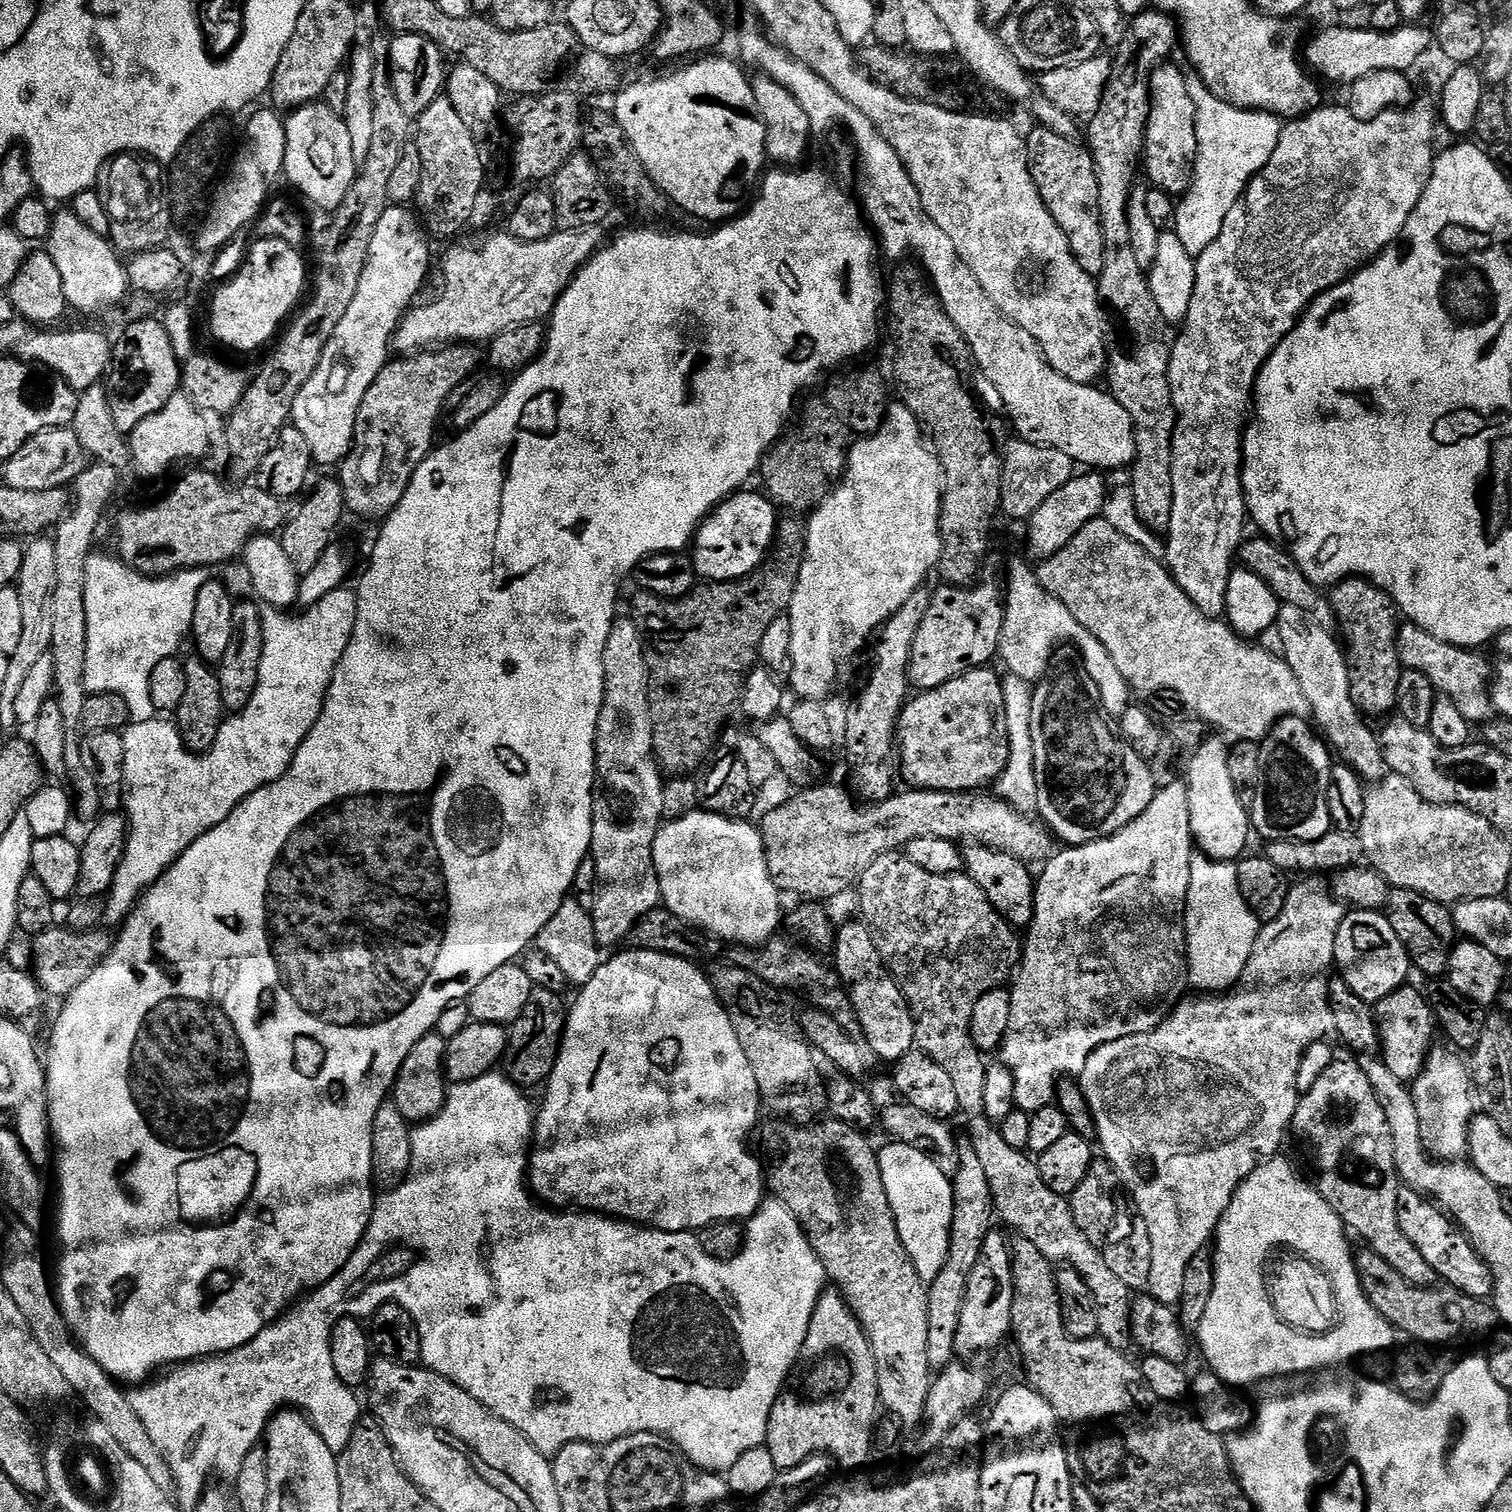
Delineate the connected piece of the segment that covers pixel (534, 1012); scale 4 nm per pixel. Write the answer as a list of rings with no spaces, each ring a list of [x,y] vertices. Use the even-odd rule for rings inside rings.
[[[536,986],[530,994],[530,1000],[518,1014],[518,1018],[510,1024],[510,1031],[508,1033],[508,1047],[504,1052],[502,1059],[502,1071],[508,1079],[513,1080],[514,1083],[525,1090],[539,1089],[541,1085],[547,1081],[548,1075],[554,1070],[554,1062],[560,1053],[560,1043],[564,1037],[564,1027],[568,1021],[569,1005],[564,1004],[564,1000],[556,992],[551,992],[548,988]]]

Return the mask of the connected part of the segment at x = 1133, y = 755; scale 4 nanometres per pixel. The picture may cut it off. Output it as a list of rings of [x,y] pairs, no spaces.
[[[1061,655],[1056,663],[1053,663],[1048,669],[1047,676],[1044,676],[1035,685],[1032,693],[1032,725],[1030,726],[1030,734],[1032,735],[1032,745],[1034,746],[1034,766],[1036,767],[1036,786],[1038,795],[1036,797],[1036,808],[1039,817],[1052,829],[1055,839],[1064,846],[1075,846],[1078,844],[1089,844],[1095,840],[1101,840],[1107,836],[1114,835],[1118,830],[1122,830],[1126,826],[1130,826],[1130,822],[1134,822],[1134,818],[1138,818],[1138,814],[1142,814],[1142,810],[1146,810],[1146,806],[1150,806],[1150,802],[1157,794],[1157,786],[1152,777],[1152,770],[1149,761],[1139,756],[1132,748],[1131,744],[1119,735],[1115,727],[1112,728],[1109,717],[1106,715],[1102,707],[1102,697],[1098,686],[1094,682],[1091,672],[1087,672],[1079,663],[1072,664],[1072,660],[1068,656]]]

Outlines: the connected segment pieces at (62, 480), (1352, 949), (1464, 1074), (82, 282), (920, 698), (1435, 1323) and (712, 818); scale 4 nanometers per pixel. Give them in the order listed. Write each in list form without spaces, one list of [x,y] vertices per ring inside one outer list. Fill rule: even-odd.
[[[71,427],[51,428],[34,434],[14,455],[3,461],[2,483],[14,490],[54,490],[68,488],[89,467],[82,442]]]
[[[1349,911],[1339,927],[1338,937],[1335,939],[1335,967],[1339,975],[1346,981],[1349,988],[1358,994],[1364,1001],[1375,1004],[1379,1000],[1396,991],[1407,983],[1409,972],[1412,972],[1410,955],[1392,928],[1385,913],[1374,911]]]
[[[1433,1047],[1428,1052],[1420,1076],[1410,1084],[1414,1110],[1418,1110],[1418,1122],[1422,1130],[1422,1142],[1429,1157],[1445,1162],[1460,1162],[1468,1153],[1468,1128],[1477,1115],[1477,1099],[1469,1065],[1451,1047]]]
[[[71,210],[57,211],[53,215],[46,251],[50,258],[54,258],[54,266],[58,266],[60,271],[69,309],[92,312],[129,295],[128,269],[113,248],[111,239],[94,234],[94,230],[88,229]]]
[[[991,667],[971,668],[966,674],[929,692],[913,695],[896,722],[900,745],[900,770],[903,783],[916,790],[966,792],[984,790],[995,785],[1010,758],[1008,719],[1004,701],[1004,681],[991,672]]]
[[[1372,1249],[1362,1250],[1355,1255],[1361,1286],[1374,1308],[1399,1333],[1405,1331],[1416,1339],[1413,1341],[1424,1346],[1433,1346],[1432,1344],[1474,1342],[1497,1329],[1496,1324],[1498,1325],[1500,1319],[1489,1301],[1464,1295],[1445,1284],[1431,1288],[1414,1287]]]
[[[697,810],[695,812],[687,812],[684,816],[676,820],[669,820],[661,827],[654,838],[654,846],[652,847],[652,857],[654,858],[654,866],[658,874],[658,882],[660,883],[660,899],[663,907],[669,908],[674,914],[678,914],[678,918],[682,918],[688,924],[692,924],[698,929],[703,930],[709,937],[715,938],[721,942],[727,942],[732,946],[763,946],[777,935],[776,927],[781,927],[782,912],[780,916],[780,899],[782,893],[776,887],[776,883],[772,881],[772,875],[768,869],[766,862],[766,854],[764,853],[764,839],[760,836],[759,827],[753,826],[751,823],[742,820],[727,820],[724,816],[719,816],[713,812],[705,812]]]

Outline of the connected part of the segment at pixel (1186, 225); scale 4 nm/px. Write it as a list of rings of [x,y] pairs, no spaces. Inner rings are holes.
[[[1198,78],[1189,79],[1188,89],[1190,98],[1196,103],[1196,175],[1192,177],[1191,188],[1176,205],[1174,231],[1186,246],[1187,253],[1198,257],[1218,234],[1222,234],[1226,214],[1230,214],[1242,199],[1252,177],[1270,162],[1270,154],[1274,154],[1274,146],[1278,146],[1282,120],[1268,112],[1236,108],[1218,99]]]

